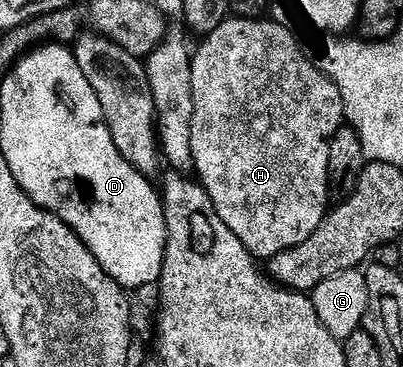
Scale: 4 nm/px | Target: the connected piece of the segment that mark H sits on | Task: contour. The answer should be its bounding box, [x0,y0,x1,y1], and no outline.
[191,19,344,259]

